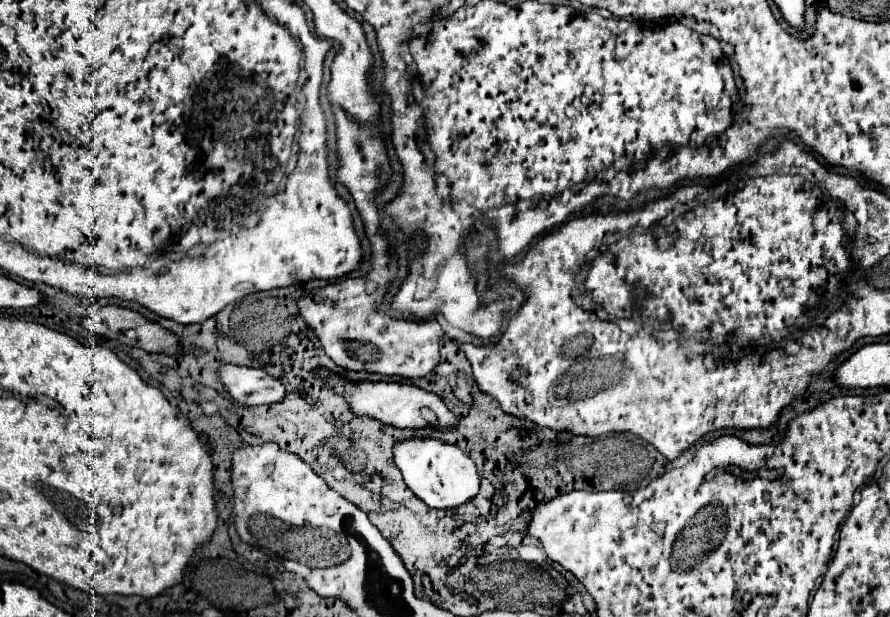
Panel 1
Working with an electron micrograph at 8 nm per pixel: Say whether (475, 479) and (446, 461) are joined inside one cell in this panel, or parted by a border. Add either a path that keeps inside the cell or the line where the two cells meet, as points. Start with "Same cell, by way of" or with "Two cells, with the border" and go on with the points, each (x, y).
Same cell, by way of (458, 479)

